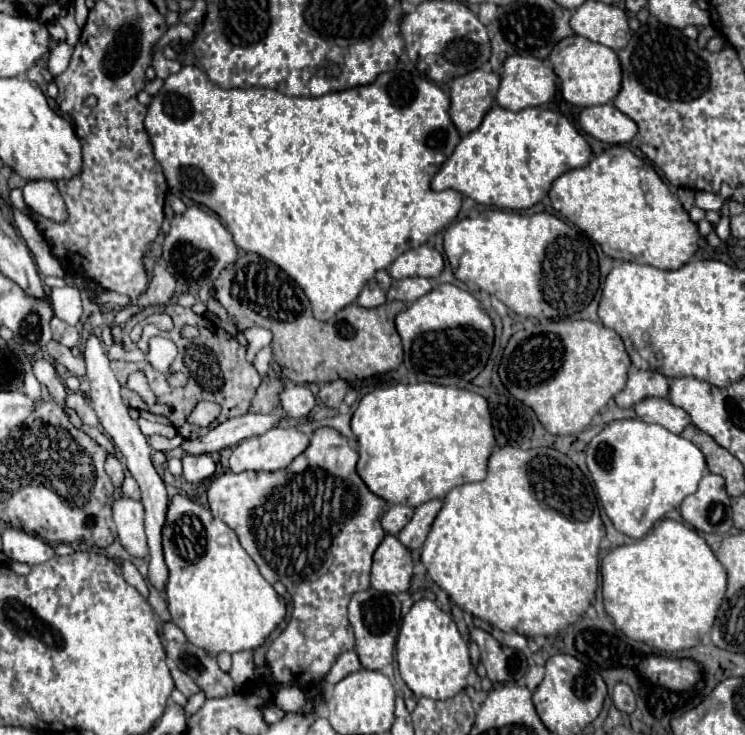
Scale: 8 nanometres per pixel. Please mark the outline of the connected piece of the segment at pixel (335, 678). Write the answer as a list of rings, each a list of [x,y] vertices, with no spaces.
[[[343,652],[337,658],[337,662],[333,664],[333,668],[329,670],[329,674],[325,676],[325,680],[329,684],[337,684],[339,680],[343,680],[345,676],[349,676],[349,674],[353,674],[357,670],[361,670],[361,662],[359,662],[357,652]]]

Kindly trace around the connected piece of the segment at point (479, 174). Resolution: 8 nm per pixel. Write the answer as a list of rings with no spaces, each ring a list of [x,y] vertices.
[[[493,106],[487,112],[487,116],[483,118],[481,126],[461,138],[455,152],[447,158],[447,162],[435,174],[431,188],[433,190],[453,188],[453,190],[461,192],[463,196],[473,198],[479,204],[497,206],[501,210],[527,210],[527,208],[535,206],[537,202],[541,202],[543,196],[547,196],[555,178],[559,178],[561,174],[565,174],[573,168],[583,168],[589,162],[591,154],[593,152],[591,152],[591,146],[587,144],[587,140],[559,112],[553,112],[545,106],[525,108],[519,112],[511,112],[501,106]]]

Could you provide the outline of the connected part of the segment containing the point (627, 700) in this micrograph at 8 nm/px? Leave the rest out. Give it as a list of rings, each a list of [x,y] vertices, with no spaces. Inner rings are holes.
[[[617,684],[615,686],[615,692],[613,692],[613,704],[617,710],[625,712],[625,714],[631,714],[635,710],[635,694],[633,690],[627,686],[627,684]]]

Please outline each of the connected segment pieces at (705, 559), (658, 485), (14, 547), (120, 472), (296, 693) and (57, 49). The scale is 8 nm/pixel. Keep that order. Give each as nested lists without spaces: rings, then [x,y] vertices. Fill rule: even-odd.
[[[669,518],[655,526],[645,538],[607,552],[601,562],[601,578],[605,612],[613,618],[615,626],[631,640],[645,642],[647,646],[661,652],[675,652],[697,646],[711,630],[717,616],[717,606],[721,604],[727,588],[725,568],[715,558],[707,542],[691,526]]]
[[[639,418],[611,422],[589,442],[585,452],[587,452],[587,466],[597,486],[597,494],[601,498],[605,514],[611,518],[613,526],[619,532],[631,538],[645,536],[657,520],[661,520],[667,512],[677,508],[683,502],[683,498],[697,492],[697,484],[707,468],[703,452],[693,442],[669,432],[659,424],[647,424]]]
[[[5,528],[3,532],[3,552],[15,562],[25,562],[29,566],[43,564],[53,558],[53,548],[37,536],[31,536],[19,528]]]
[[[109,454],[109,456],[107,456],[107,464],[105,464],[105,470],[107,470],[109,478],[113,480],[113,486],[115,486],[115,488],[121,488],[123,480],[125,480],[125,470],[123,470],[121,462],[119,462],[119,460],[117,460],[113,454]]]
[[[283,686],[275,692],[275,704],[285,712],[299,712],[299,708],[305,704],[305,694],[297,686]]]
[[[59,42],[53,46],[51,54],[49,54],[49,62],[47,62],[47,68],[53,76],[59,76],[61,72],[67,70],[69,66],[69,60],[71,60],[71,54],[73,54],[73,46],[69,46],[67,42]]]

